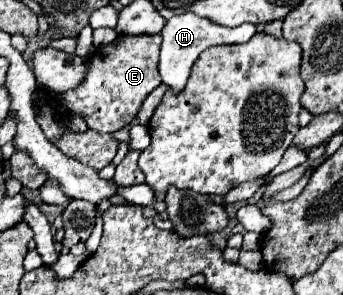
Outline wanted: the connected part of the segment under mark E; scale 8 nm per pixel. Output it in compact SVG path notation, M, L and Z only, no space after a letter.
M120 34L118 40L114 40L108 46L100 46L90 54L88 58L88 76L80 82L80 86L72 92L44 92L48 106L58 114L76 114L82 116L88 128L100 132L100 134L110 134L116 132L124 126L128 126L138 112L138 124L148 124L154 108L158 106L160 98L164 96L166 88L160 84L160 74L158 74L158 54L160 54L160 44L162 36L130 36L130 34Z

